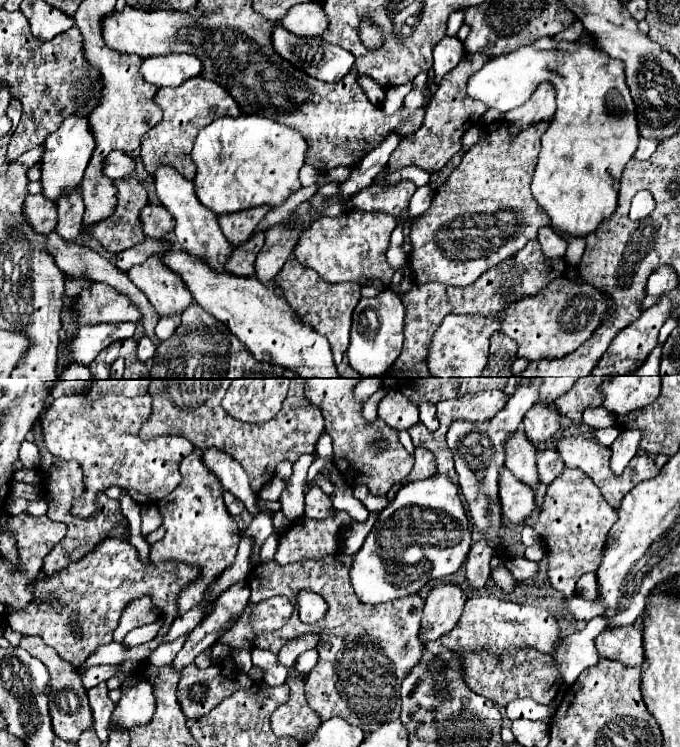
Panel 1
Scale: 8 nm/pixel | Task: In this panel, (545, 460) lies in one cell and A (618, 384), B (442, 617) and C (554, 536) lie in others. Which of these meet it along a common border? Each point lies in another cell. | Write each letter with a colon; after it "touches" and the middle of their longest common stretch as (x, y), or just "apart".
A: apart
B: apart
C: touches (557, 476)

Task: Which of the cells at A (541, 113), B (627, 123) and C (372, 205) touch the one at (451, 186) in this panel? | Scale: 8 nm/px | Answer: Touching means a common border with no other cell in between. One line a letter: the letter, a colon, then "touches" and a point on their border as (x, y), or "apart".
A: touches (524, 127)
B: touches (532, 177)
C: touches (409, 227)

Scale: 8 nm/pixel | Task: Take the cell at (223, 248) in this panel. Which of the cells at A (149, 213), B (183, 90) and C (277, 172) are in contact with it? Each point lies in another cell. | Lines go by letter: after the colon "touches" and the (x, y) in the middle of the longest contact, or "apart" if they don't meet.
A: touches (171, 215)
B: touches (175, 169)
C: touches (200, 201)

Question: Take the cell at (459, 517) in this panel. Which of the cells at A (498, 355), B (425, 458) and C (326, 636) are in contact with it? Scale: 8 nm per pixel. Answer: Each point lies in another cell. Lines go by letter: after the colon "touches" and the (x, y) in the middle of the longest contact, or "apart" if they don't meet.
A: apart
B: touches (421, 479)
C: touches (369, 602)

